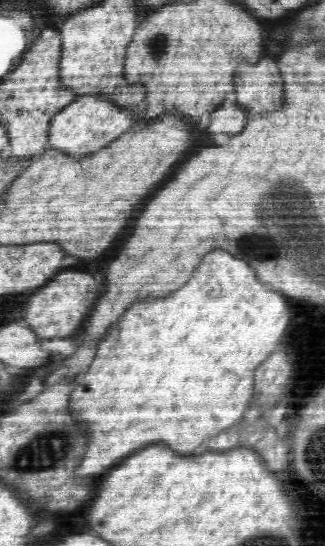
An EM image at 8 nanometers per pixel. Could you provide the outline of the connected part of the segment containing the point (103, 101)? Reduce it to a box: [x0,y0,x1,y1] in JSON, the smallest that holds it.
[47,91,135,158]

